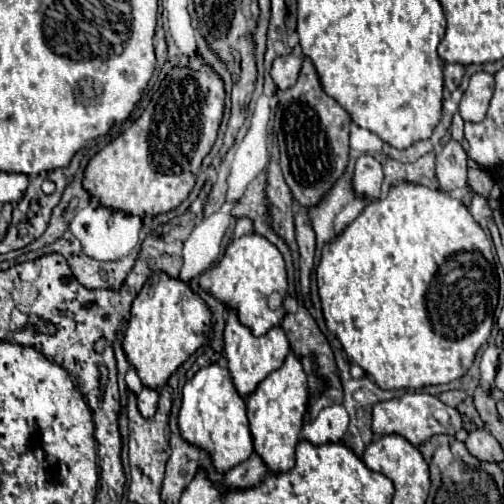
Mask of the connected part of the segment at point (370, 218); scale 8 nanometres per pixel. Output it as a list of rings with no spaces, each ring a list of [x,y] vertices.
[[[395,185],[385,197],[367,203],[363,213],[345,231],[323,247],[323,259],[317,269],[317,287],[319,287],[323,317],[329,331],[341,341],[347,359],[359,365],[367,375],[371,375],[381,389],[409,389],[409,387],[421,389],[427,385],[443,385],[463,377],[467,369],[473,365],[477,349],[491,335],[493,309],[497,305],[497,295],[499,295],[495,261],[491,255],[491,241],[487,239],[479,223],[473,219],[469,209],[459,199],[453,199],[449,193],[443,193],[439,189],[419,187],[419,185]]]

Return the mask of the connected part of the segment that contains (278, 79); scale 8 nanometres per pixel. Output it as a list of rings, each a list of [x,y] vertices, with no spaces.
[[[287,55],[287,57],[277,57],[273,61],[271,67],[271,79],[275,83],[275,87],[279,91],[289,89],[291,85],[295,85],[297,75],[299,75],[299,65],[301,65],[301,57],[295,55]]]

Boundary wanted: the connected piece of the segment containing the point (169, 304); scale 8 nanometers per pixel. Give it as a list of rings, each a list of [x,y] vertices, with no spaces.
[[[153,273],[133,301],[123,351],[135,367],[141,383],[149,389],[159,389],[179,365],[183,365],[205,343],[209,329],[211,313],[207,305],[193,295],[189,285],[179,279],[169,279],[163,273]]]

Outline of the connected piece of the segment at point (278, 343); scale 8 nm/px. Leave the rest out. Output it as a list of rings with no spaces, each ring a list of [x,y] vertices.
[[[229,311],[229,319],[223,331],[223,341],[225,341],[225,359],[227,359],[231,381],[243,399],[247,399],[269,373],[279,369],[285,357],[289,355],[289,341],[281,327],[273,327],[265,335],[253,337],[249,329],[239,323],[239,319],[235,317],[235,311]]]

